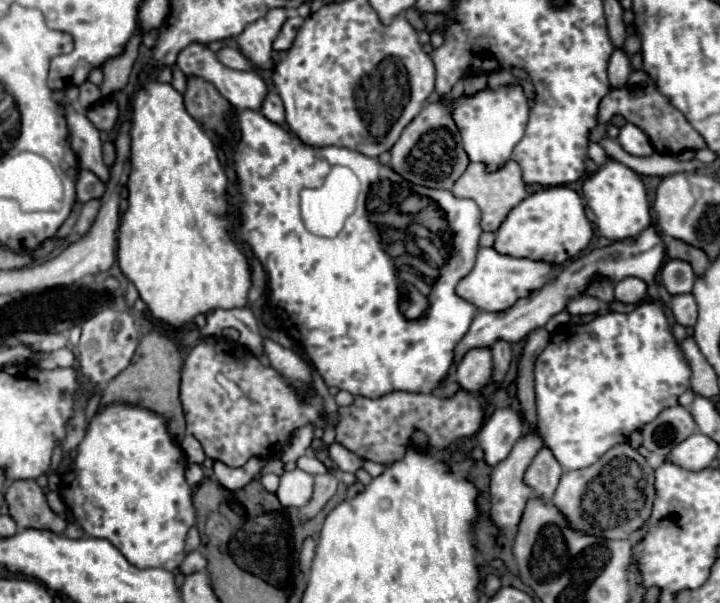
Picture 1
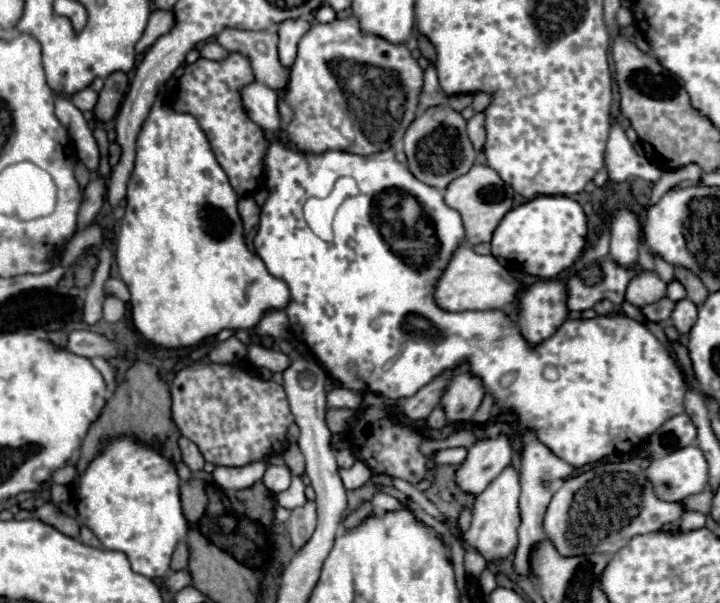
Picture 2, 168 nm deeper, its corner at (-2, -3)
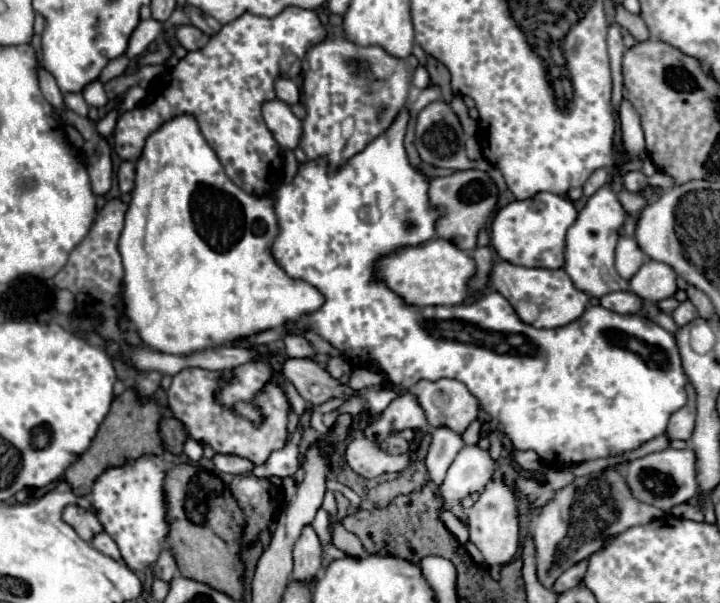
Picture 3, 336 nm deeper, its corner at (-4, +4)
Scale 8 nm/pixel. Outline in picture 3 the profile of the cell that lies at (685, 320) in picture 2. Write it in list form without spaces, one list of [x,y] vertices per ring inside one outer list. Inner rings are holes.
[[[690,300],[682,302],[682,304],[672,312],[672,318],[674,318],[674,322],[676,322],[678,326],[684,326],[684,324],[692,322],[696,316],[698,316],[698,312],[696,312],[696,308],[694,308],[694,304],[692,304]]]

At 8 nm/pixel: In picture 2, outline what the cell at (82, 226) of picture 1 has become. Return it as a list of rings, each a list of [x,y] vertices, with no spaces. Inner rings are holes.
[[[98,175],[84,189],[84,201],[82,201],[82,207],[78,213],[78,231],[82,231],[88,223],[94,221],[96,213],[100,211],[100,207],[104,203],[104,195],[106,195],[106,181]]]

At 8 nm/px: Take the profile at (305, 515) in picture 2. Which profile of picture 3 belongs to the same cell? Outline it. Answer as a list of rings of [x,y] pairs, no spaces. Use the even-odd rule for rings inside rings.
[[[306,524],[300,538],[294,544],[294,570],[292,580],[310,580],[318,574],[322,566],[322,544],[312,528],[312,524]]]

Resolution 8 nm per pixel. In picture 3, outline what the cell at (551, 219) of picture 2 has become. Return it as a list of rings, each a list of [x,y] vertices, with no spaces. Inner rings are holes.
[[[540,192],[528,200],[514,200],[496,212],[492,222],[492,246],[498,256],[516,266],[562,268],[566,252],[566,232],[578,218],[570,198]]]

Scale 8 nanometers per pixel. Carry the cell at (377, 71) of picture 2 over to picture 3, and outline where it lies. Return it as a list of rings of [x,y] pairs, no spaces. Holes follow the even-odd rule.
[[[336,30],[322,42],[312,44],[304,62],[302,104],[306,118],[302,120],[300,148],[308,160],[322,156],[332,166],[342,166],[350,156],[364,150],[368,142],[386,132],[408,104],[412,88],[408,62],[388,54],[382,46],[358,46],[342,30]],[[346,118],[354,118],[354,136],[348,140],[342,132]]]

